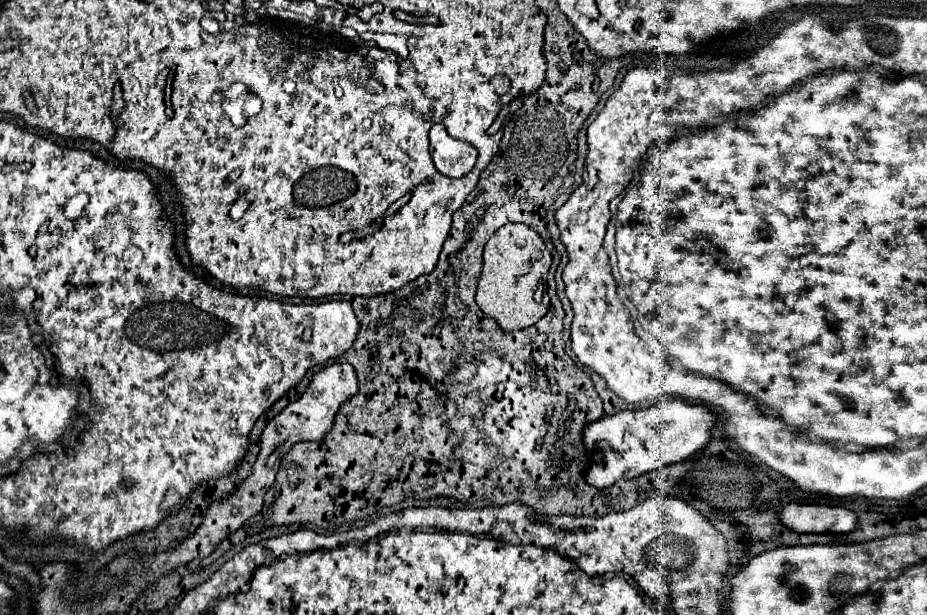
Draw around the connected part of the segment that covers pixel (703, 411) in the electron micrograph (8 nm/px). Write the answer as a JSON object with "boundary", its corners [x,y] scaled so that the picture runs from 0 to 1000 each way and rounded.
{"boundary":[[[712,650],[695,667],[671,667],[652,676],[630,696],[630,722],[634,732],[658,725],[658,732],[650,735],[652,751],[636,754],[634,787],[656,793],[667,780],[686,777],[701,764],[736,751],[751,732],[762,728],[770,686],[772,676],[762,660],[740,657],[736,650]]]}

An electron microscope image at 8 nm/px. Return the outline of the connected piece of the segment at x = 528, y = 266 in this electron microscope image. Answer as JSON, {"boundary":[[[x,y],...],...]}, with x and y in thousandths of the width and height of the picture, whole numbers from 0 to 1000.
{"boundary":[[[567,364],[542,367],[522,400],[522,433],[516,455],[513,494],[546,540],[563,537],[578,527],[591,507],[591,498],[576,491],[576,472],[580,465],[580,455],[589,449],[593,429],[595,416],[580,377],[576,377]]]}

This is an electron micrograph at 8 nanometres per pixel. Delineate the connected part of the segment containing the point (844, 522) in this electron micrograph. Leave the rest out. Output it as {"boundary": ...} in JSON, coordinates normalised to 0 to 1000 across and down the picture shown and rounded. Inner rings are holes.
{"boundary":[[[848,820],[841,833],[841,846],[848,859],[861,868],[910,868],[921,862],[923,836],[908,823],[887,820]]]}

